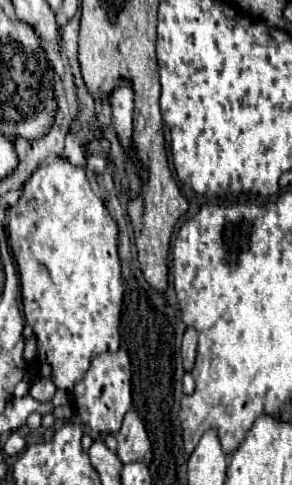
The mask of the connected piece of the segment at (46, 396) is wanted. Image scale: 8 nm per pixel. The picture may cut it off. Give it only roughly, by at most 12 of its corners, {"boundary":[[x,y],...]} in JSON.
{"boundary":[[38,379],[30,395],[40,403],[50,401],[56,387],[50,379]]}

